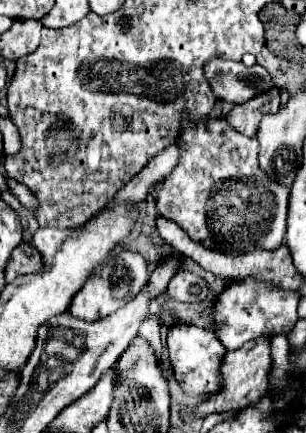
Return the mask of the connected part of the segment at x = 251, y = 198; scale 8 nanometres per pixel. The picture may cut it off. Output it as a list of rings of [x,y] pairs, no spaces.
[[[190,115],[180,119],[180,161],[170,175],[164,177],[160,187],[152,187],[150,195],[156,201],[156,209],[162,217],[176,221],[192,241],[204,243],[212,239],[212,249],[232,251],[240,255],[244,251],[274,251],[282,245],[286,235],[286,211],[290,187],[272,183],[264,171],[260,171],[258,159],[258,141],[256,137],[246,137],[228,125],[224,117],[206,117],[202,121],[192,121]]]

